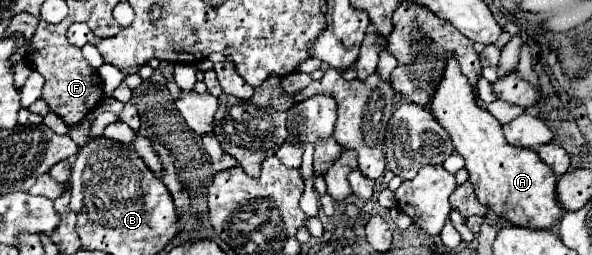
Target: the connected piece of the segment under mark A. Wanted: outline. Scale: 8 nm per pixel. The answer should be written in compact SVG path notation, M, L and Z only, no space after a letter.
M456 60L448 62L444 80L432 98L434 118L446 128L454 148L462 154L470 182L476 188L478 200L510 226L532 230L552 230L566 210L558 202L558 176L530 148L516 148L504 140L500 122L474 100L474 90L468 78L460 72Z

